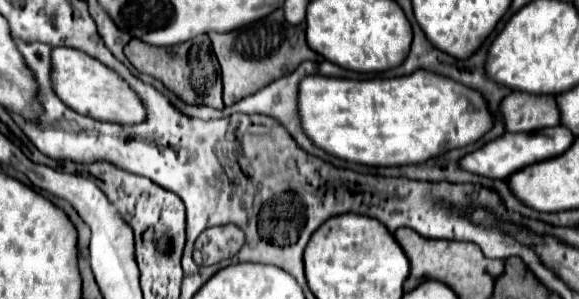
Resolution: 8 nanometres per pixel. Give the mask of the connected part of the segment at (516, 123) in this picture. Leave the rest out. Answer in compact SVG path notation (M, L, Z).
M511 92L501 104L501 114L507 132L533 132L559 124L555 96L523 96L523 92Z

